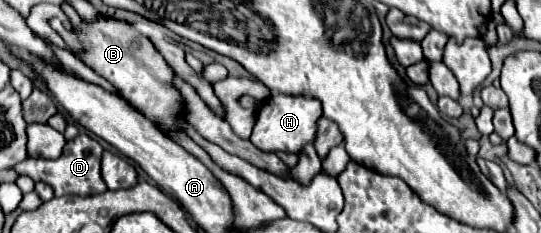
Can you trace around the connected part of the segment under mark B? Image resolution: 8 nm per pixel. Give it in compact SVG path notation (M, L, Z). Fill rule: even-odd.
M53 18L51 26L63 36L63 40L79 54L79 58L87 66L91 66L97 74L101 74L111 84L115 84L135 110L139 110L159 128L165 128L165 130L179 128L175 116L183 114L183 106L181 106L179 92L171 86L173 72L171 68L167 68L167 62L155 50L151 40L139 34L133 24L109 18L109 20L99 20L97 24L83 22L83 30L67 32L61 26L61 22Z

